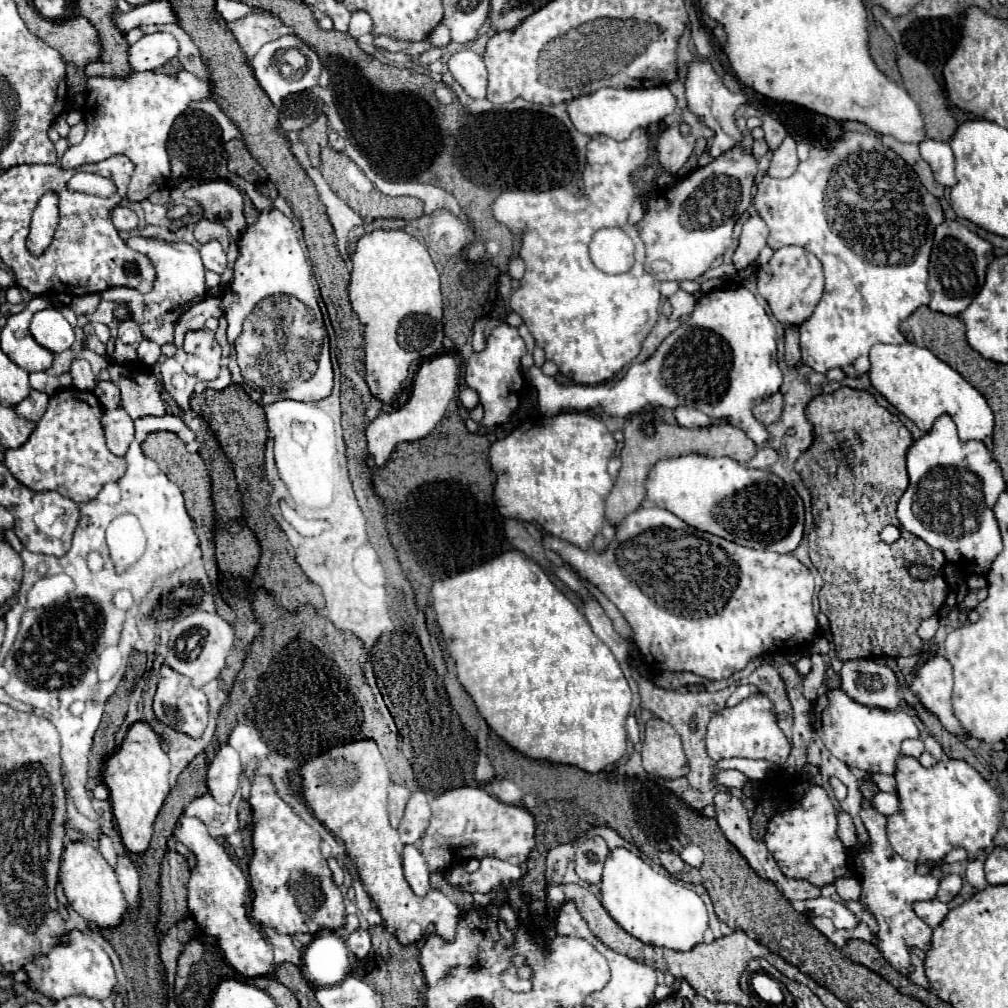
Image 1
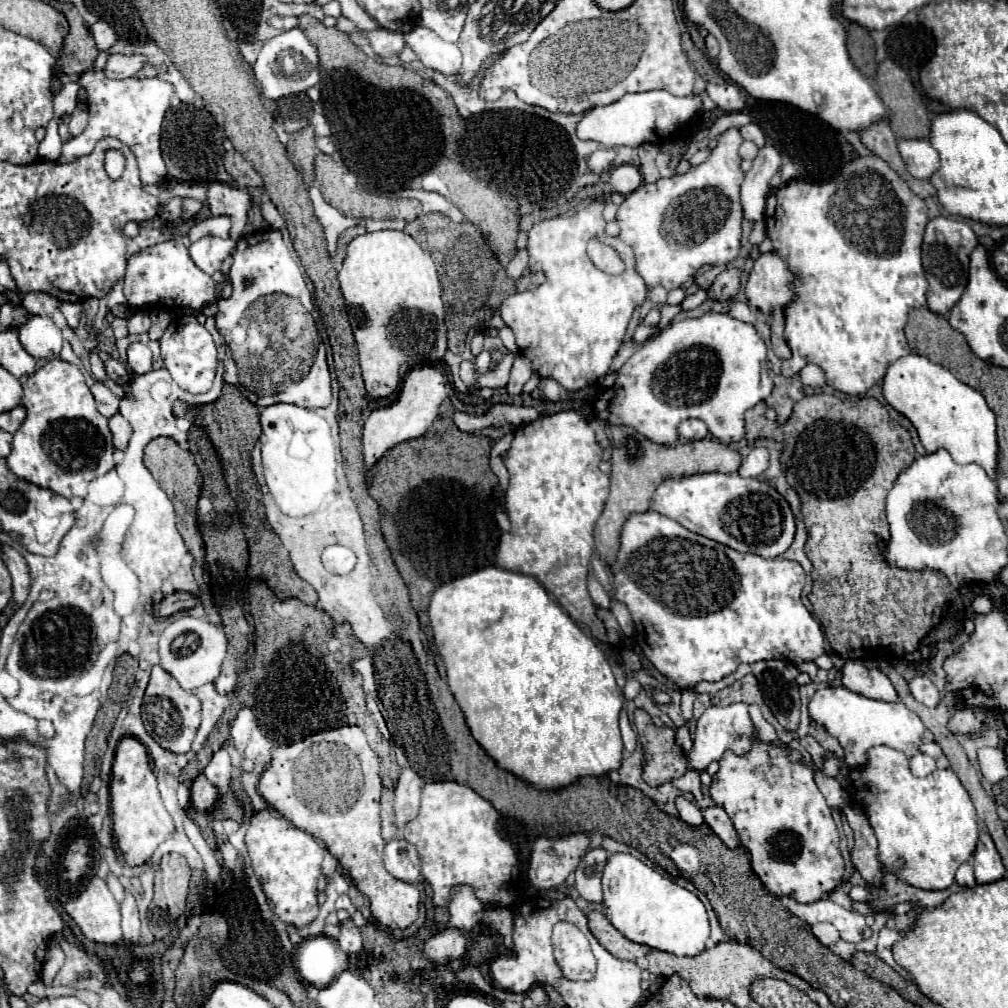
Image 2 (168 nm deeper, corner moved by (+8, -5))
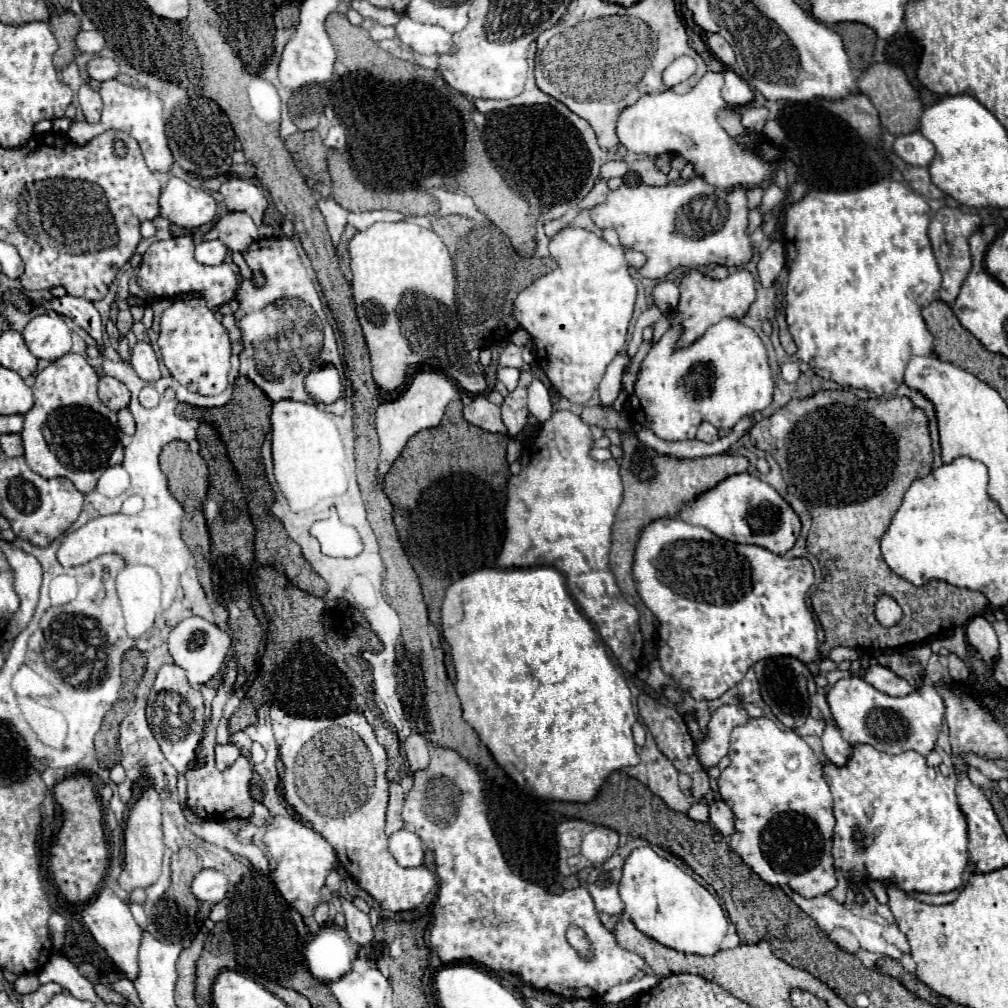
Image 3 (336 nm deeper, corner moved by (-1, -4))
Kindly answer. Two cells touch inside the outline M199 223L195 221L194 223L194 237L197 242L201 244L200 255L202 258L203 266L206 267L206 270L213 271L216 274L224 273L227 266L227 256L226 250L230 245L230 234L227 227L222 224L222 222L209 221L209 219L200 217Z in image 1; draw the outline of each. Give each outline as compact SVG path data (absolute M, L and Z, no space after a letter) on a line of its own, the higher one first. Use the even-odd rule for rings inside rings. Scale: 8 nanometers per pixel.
M200 217L199 223L194 223L194 237L201 245L209 241L216 240L221 243L224 250L228 250L230 245L230 234L227 227L222 222L209 221L209 219Z
M212 240L201 245L200 255L203 266L205 266L208 271L222 274L228 267L226 250L224 250L219 241Z

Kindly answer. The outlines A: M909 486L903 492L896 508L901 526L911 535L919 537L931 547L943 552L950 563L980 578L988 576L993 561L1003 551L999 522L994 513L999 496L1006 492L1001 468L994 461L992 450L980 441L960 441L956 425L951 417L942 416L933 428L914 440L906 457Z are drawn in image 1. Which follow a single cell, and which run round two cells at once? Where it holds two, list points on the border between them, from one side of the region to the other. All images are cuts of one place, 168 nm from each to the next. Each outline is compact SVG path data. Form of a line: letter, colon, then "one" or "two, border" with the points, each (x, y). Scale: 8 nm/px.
A: one

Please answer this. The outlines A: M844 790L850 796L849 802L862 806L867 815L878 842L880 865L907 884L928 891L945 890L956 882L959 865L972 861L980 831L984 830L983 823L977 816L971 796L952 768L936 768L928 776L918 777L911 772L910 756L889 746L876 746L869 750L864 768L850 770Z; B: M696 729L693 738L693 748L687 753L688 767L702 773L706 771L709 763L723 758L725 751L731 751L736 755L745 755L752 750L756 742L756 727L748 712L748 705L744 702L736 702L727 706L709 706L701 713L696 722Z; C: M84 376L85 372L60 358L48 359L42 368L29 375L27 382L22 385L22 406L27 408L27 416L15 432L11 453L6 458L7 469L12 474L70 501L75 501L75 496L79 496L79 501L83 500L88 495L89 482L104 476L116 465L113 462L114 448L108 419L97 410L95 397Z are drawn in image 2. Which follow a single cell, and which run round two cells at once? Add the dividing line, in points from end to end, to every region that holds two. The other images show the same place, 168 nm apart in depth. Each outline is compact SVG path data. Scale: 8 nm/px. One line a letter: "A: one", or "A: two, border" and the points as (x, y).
A: one
B: one
C: one

